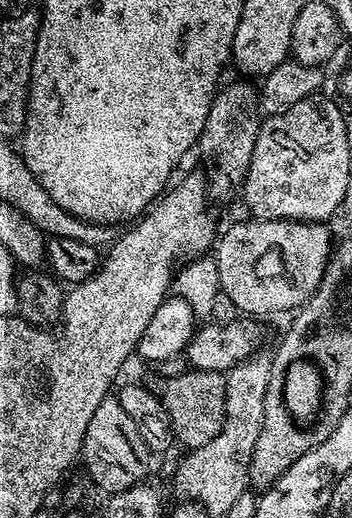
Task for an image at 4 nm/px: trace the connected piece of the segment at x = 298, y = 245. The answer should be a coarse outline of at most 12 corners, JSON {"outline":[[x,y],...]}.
{"outline":[[250,217],[216,239],[245,316],[296,311],[335,249],[328,225]]}

